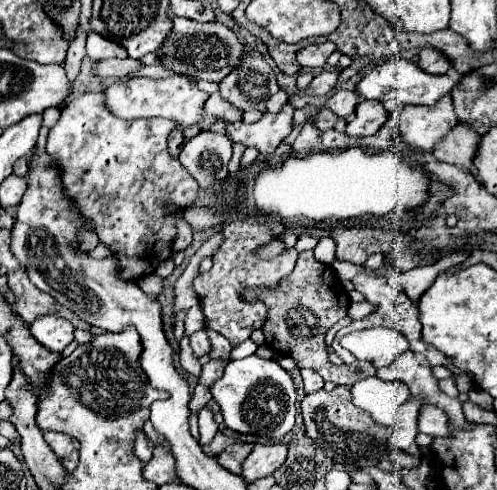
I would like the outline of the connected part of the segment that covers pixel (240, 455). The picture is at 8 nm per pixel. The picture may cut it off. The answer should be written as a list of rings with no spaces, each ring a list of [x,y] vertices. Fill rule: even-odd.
[[[232,444],[232,446],[224,448],[216,460],[220,466],[230,470],[232,474],[240,474],[240,466],[242,466],[244,458],[250,454],[250,450],[252,450],[252,444]]]

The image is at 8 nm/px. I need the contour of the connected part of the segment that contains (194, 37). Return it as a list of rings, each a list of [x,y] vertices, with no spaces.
[[[174,18],[172,30],[164,40],[164,46],[156,50],[160,64],[168,70],[174,70],[180,76],[188,76],[194,80],[212,80],[220,82],[240,64],[244,54],[244,46],[238,42],[236,34],[220,22],[194,22],[188,18]]]

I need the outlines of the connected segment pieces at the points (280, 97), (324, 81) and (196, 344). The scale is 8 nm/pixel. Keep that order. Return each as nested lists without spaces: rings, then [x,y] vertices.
[[[276,92],[276,94],[266,102],[266,110],[272,112],[272,114],[276,114],[276,112],[286,104],[286,102],[288,102],[286,92]]]
[[[334,68],[334,70],[326,70],[322,74],[318,74],[312,84],[308,86],[306,94],[312,94],[312,96],[320,96],[320,94],[328,94],[330,90],[336,88],[338,84],[338,78],[340,78],[340,70]]]
[[[198,330],[190,336],[190,346],[192,346],[192,352],[194,352],[196,358],[200,358],[204,354],[210,354],[210,350],[212,350],[212,344],[210,344],[204,330]]]

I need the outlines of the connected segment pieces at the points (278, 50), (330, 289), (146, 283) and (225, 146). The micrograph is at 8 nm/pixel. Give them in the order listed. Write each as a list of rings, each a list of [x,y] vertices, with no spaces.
[[[262,30],[261,39],[263,42],[266,42],[268,52],[272,60],[276,62],[276,66],[280,68],[280,72],[284,72],[284,74],[300,74],[302,72],[302,66],[296,60],[296,52],[302,50],[304,46],[312,44],[312,42],[300,42],[296,46],[290,46],[290,44],[278,42],[270,34],[266,34]]]
[[[302,252],[298,256],[298,262],[288,274],[288,278],[268,290],[260,288],[248,288],[242,294],[246,300],[262,300],[268,306],[268,320],[262,326],[266,346],[278,354],[290,356],[298,368],[312,368],[316,370],[324,380],[332,380],[334,384],[354,384],[358,380],[364,380],[368,376],[374,376],[376,370],[368,362],[354,362],[352,366],[336,366],[328,360],[328,352],[324,346],[326,332],[346,316],[346,310],[350,306],[348,292],[342,288],[336,272],[332,266],[326,266],[314,258],[314,252]]]
[[[155,273],[140,278],[137,284],[148,295],[158,296],[163,290],[163,278]]]
[[[204,132],[188,140],[178,156],[182,166],[196,178],[202,190],[222,182],[228,176],[232,142],[218,132]]]

